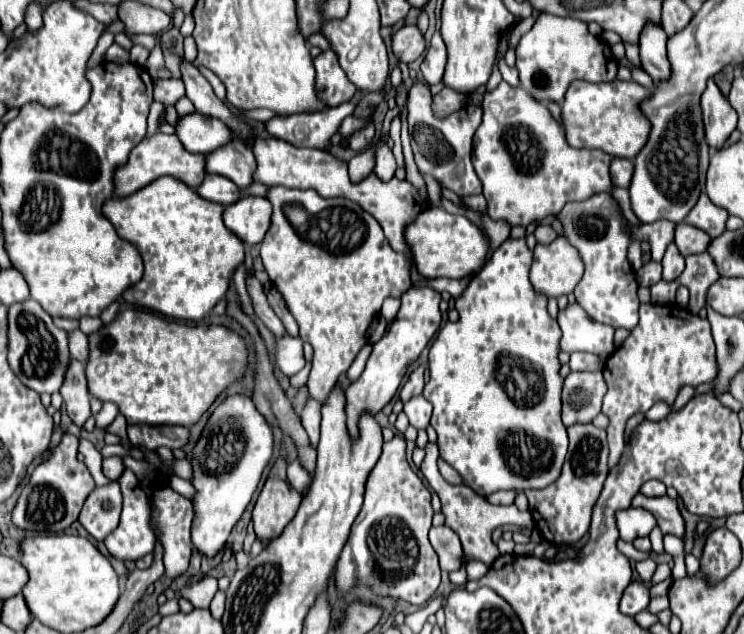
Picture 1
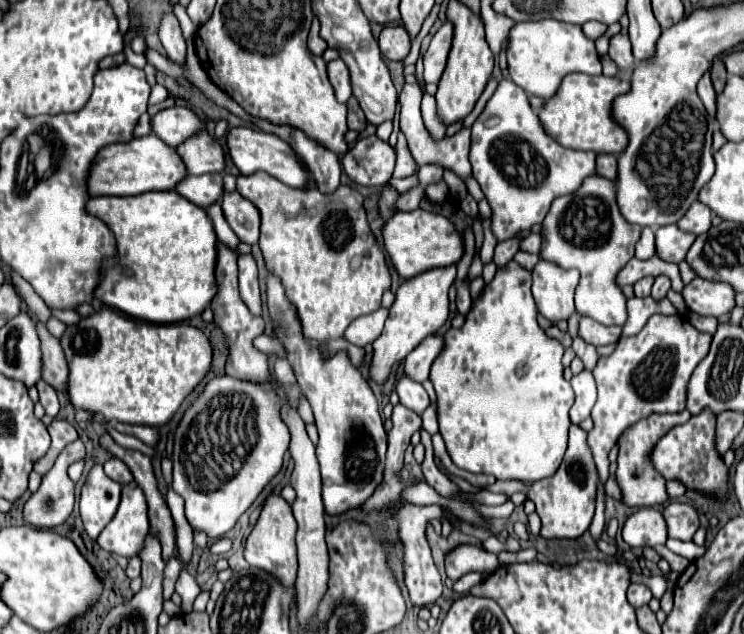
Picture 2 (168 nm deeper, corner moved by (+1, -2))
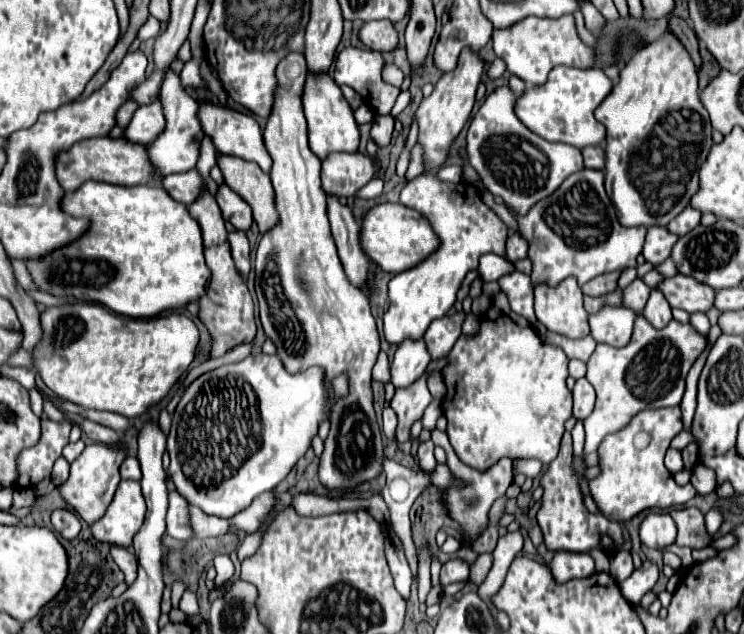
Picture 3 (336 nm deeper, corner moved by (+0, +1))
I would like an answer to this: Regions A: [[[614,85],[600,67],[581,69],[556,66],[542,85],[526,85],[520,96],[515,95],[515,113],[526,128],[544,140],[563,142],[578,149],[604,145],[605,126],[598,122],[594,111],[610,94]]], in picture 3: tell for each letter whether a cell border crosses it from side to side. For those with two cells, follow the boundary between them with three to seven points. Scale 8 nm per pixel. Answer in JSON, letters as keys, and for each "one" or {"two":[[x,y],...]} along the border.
{"A":"one"}

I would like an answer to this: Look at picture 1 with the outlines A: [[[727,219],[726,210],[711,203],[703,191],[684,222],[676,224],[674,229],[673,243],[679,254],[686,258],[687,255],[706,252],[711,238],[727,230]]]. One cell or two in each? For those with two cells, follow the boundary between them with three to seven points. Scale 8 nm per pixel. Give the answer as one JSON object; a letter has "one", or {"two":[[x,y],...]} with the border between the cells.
{"A":{"two":[[684,222],[703,230],[710,238]]}}

